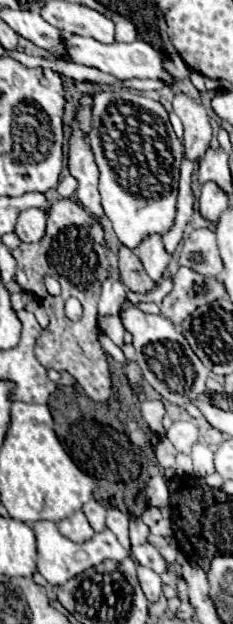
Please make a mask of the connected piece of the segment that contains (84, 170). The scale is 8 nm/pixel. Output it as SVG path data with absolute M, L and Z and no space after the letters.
M91 94L81 98L81 110L77 112L77 120L73 122L73 136L69 140L69 172L77 178L77 198L87 208L91 216L103 216L103 206L97 190L99 170L93 160L91 146L85 140L85 134L91 128Z

